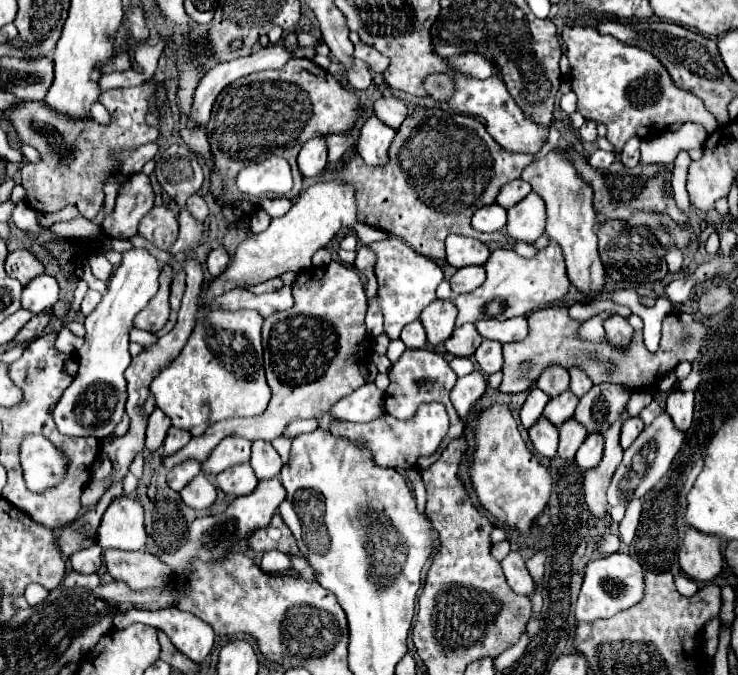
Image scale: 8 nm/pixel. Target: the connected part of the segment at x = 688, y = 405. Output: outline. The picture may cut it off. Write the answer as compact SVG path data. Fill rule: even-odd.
M671 391L667 397L667 413L679 425L679 429L687 431L693 423L695 411L695 391Z

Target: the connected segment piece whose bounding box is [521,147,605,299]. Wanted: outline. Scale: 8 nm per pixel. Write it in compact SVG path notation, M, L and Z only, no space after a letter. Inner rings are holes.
M565 147L553 149L545 157L527 165L521 173L521 179L527 181L535 193L545 201L547 209L547 235L557 241L563 249L563 257L567 263L567 275L571 283L585 291L593 293L591 299L599 297L599 289L605 283L605 269L601 265L597 253L597 235L595 235L595 209L593 209L593 189L587 181L581 179L573 161L567 155Z

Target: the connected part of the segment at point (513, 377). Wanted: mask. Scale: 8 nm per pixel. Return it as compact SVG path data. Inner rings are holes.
M565 305L539 309L539 311L533 311L531 315L539 315L539 325L529 323L529 335L523 341L503 345L503 359L505 359L503 361L503 383L499 387L499 391L503 391L503 393L519 393L519 391L531 389L531 385L539 379L543 369L547 369L551 365L559 365L565 369L577 367L583 373L587 373L587 377L593 381L593 385L615 383L625 389L631 389L631 391L639 391L639 389L647 391L647 389L655 387L659 383L659 379L665 373L673 371L681 361L689 361L689 363L699 361L701 351L707 345L707 337L711 335L709 327L703 325L701 321L683 323L677 315L667 315L663 319L659 349L655 353L651 353L643 343L641 331L635 331L633 339L623 347L611 345L607 341L607 337L601 343L591 343L591 341L579 339L577 331L581 327L581 321L571 319ZM687 333L693 333L695 339L689 345L683 345L681 339Z

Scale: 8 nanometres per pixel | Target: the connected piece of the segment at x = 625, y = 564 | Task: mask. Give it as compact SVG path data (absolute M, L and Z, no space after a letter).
M615 551L603 559L595 559L585 569L585 579L579 591L575 619L577 623L591 623L595 619L607 619L623 609L637 605L645 591L645 567L629 553Z

